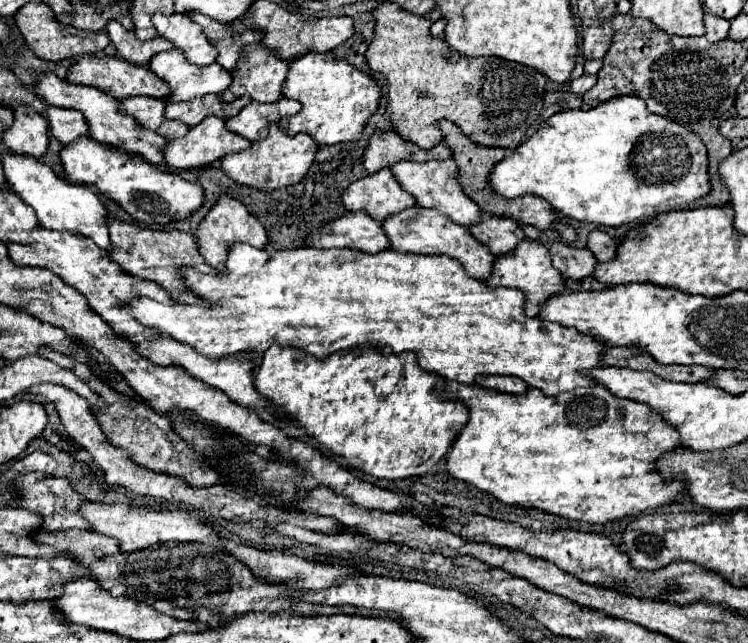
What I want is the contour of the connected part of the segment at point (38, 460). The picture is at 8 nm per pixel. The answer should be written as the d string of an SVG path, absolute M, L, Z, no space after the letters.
M31 452L25 458L19 458L13 468L19 474L27 474L27 472L43 472L43 474L53 474L53 470L57 468L55 460L45 454L45 452Z

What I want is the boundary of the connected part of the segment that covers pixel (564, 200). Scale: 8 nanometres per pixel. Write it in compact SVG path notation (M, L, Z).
M635 96L611 98L591 110L553 114L527 142L493 168L489 184L505 198L535 194L545 198L561 216L599 226L623 226L661 212L687 208L711 192L707 148L701 138L681 124L649 112L645 102Z

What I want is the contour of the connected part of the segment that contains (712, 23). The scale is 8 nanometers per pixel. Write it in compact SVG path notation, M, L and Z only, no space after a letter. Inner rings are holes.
M705 12L705 28L707 28L705 38L707 38L709 42L721 42L721 40L729 38L729 26L731 26L729 20L717 18L715 14Z

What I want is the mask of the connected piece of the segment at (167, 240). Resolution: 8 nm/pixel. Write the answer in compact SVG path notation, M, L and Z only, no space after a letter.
M109 220L109 230L111 230L111 242L113 242L113 252L111 258L129 274L157 282L163 286L169 294L173 294L181 304L197 304L201 298L197 298L187 286L185 286L185 276L181 272L183 266L189 268L203 268L205 260L199 254L199 246L195 238L187 232L181 230L149 230L149 228L139 228L135 224L127 224L121 220Z

